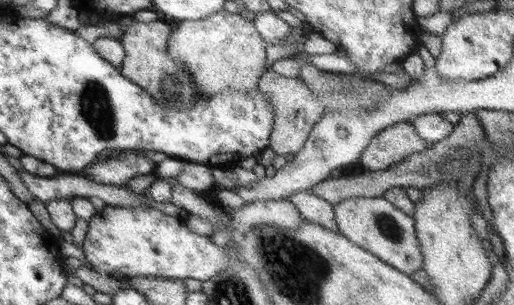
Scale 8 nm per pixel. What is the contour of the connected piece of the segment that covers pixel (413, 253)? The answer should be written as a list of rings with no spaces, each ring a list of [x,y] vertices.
[[[384,196],[352,197],[333,205],[335,221],[350,242],[365,248],[392,268],[410,275],[423,268],[423,254],[415,231],[415,220]]]

